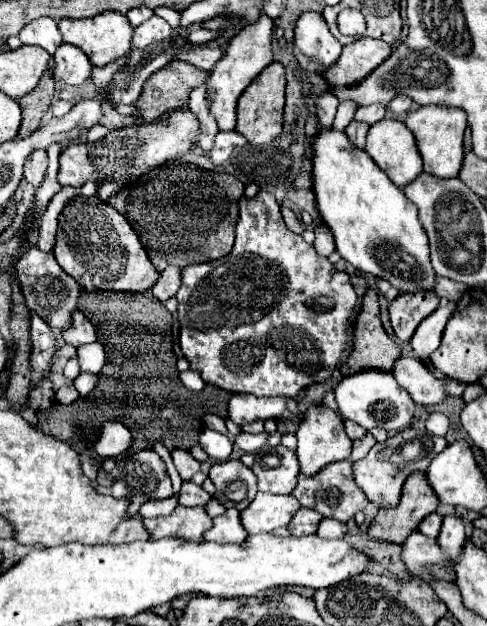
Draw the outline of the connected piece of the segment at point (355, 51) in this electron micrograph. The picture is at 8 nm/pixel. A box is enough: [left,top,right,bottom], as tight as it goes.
[324,38,392,86]

